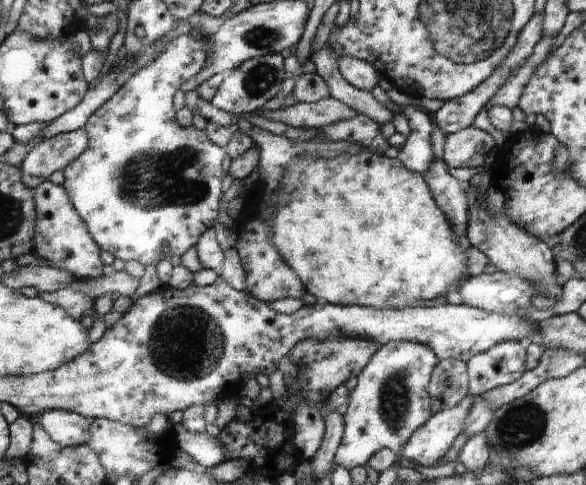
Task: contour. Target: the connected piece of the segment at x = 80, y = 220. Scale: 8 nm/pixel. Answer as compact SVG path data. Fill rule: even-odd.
M46 181L34 190L38 206L38 225L36 227L36 249L34 254L46 261L46 266L64 269L80 279L100 279L104 277L104 261L100 257L101 245L90 233L85 218L74 205L66 186Z

